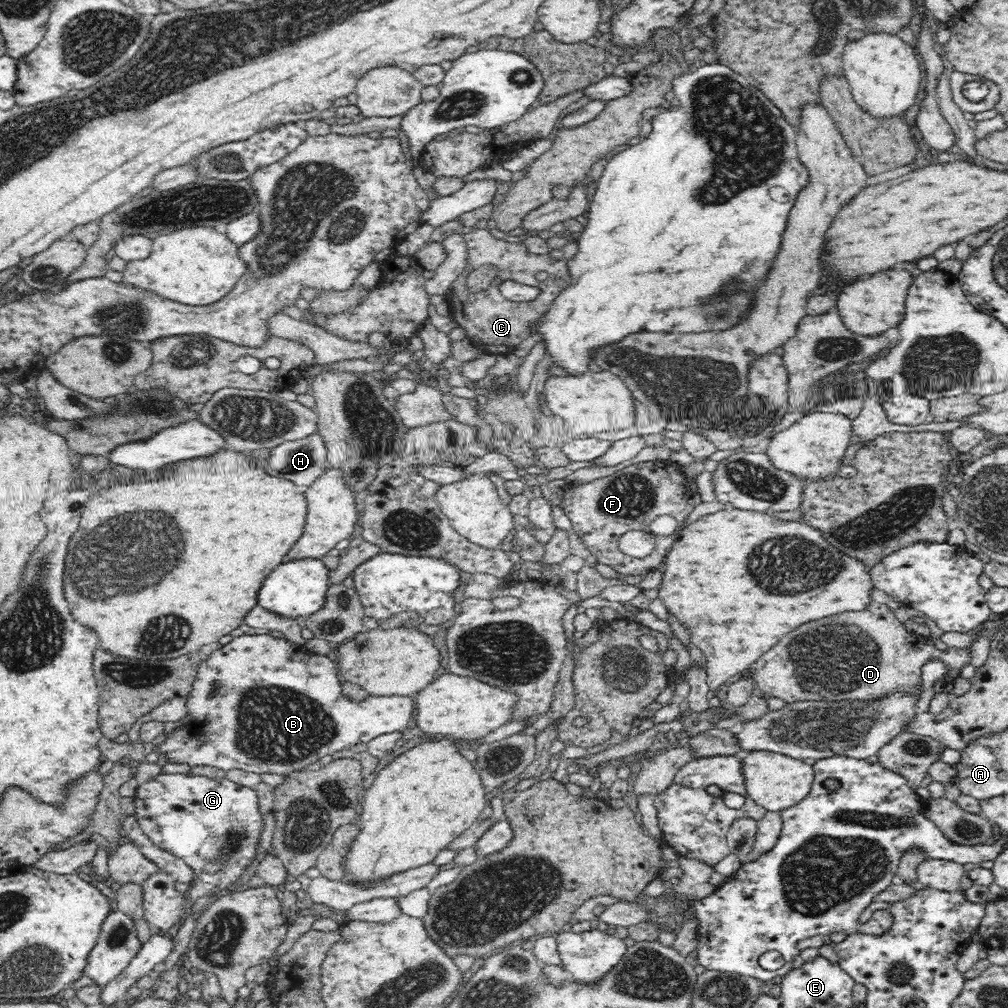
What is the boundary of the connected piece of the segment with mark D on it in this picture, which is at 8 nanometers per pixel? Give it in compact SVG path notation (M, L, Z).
M871 602L864 610L858 612L838 612L836 616L826 616L822 620L802 624L800 628L784 636L784 640L780 640L778 646L772 647L753 664L751 681L757 693L778 697L788 703L867 699L883 695L896 687L911 689L920 682L920 668L930 658L942 658L948 670L962 668L970 662L968 652L960 652L955 648L942 651L928 645L926 639L927 637L920 637L916 632L912 632L912 628L904 627L904 623L894 616L892 609L884 604Z

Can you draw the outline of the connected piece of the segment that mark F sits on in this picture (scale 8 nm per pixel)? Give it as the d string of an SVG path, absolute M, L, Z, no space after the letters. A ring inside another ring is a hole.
M670 459L644 462L628 466L610 476L595 479L583 484L566 485L562 494L561 508L570 518L571 524L584 540L590 552L598 562L609 564L624 575L644 575L660 566L668 556L674 543L688 524L688 516L696 510L696 495L692 492L690 478L683 473L683 468ZM632 530L642 530L652 534L655 540L653 551L643 557L627 555L620 549L620 538Z

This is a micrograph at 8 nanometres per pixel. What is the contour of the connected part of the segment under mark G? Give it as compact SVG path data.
M162 772L153 779L140 784L136 789L133 798L136 804L136 813L134 816L137 819L140 829L146 834L146 836L148 836L148 839L155 845L158 845L158 848L171 852L174 856L177 856L177 858L180 858L183 862L186 862L186 864L192 866L197 871L197 874L199 875L198 882L190 885L190 890L186 893L186 898L194 900L200 896L204 896L204 894L214 892L216 888L222 890L226 885L234 882L236 878L246 870L246 868L249 868L252 861L255 860L255 854L258 850L257 844L264 828L264 820L259 812L259 800L254 788L248 788L247 786L236 784L236 781L228 780L228 777L207 777L187 773Z

